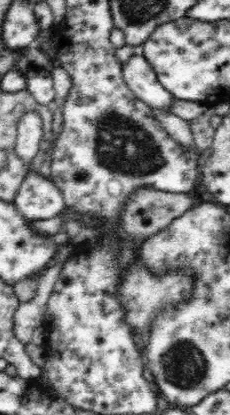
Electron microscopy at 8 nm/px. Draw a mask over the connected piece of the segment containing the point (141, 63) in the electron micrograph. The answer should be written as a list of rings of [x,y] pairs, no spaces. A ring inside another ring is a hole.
[[[132,56],[124,65],[126,86],[150,109],[170,112],[169,105],[174,95],[158,82],[158,77],[144,56]]]

